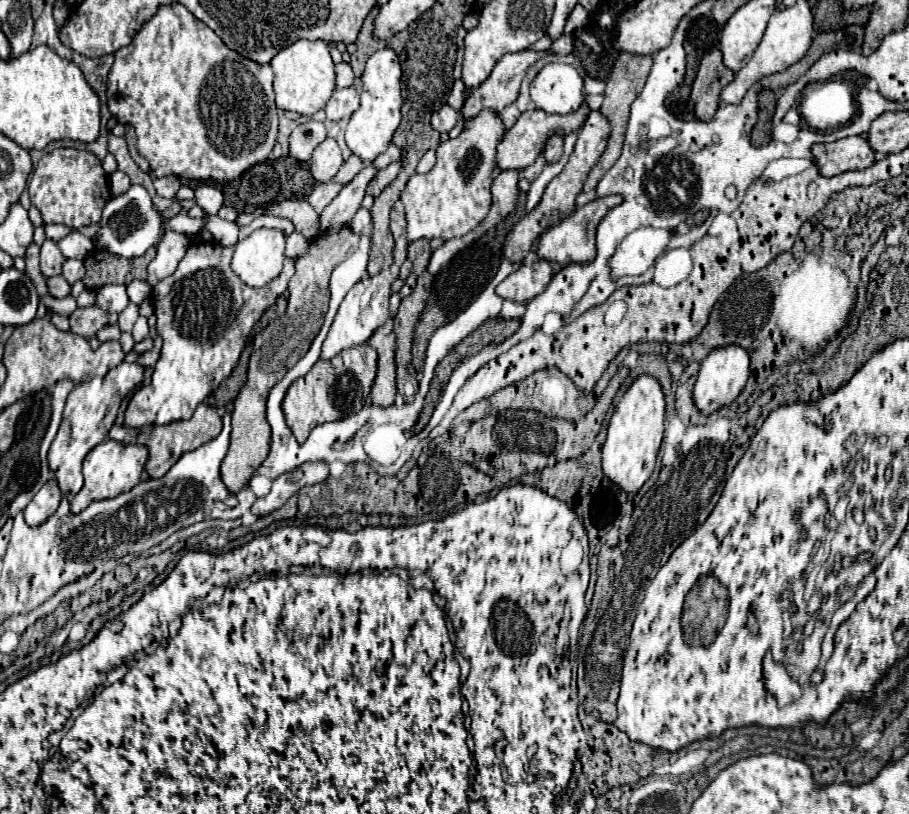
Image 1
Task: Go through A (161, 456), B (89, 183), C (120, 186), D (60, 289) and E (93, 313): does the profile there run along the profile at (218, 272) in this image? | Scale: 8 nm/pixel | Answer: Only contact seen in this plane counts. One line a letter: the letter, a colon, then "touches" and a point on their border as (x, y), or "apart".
A: touches (174, 420)
B: apart
C: apart
D: apart
E: apart

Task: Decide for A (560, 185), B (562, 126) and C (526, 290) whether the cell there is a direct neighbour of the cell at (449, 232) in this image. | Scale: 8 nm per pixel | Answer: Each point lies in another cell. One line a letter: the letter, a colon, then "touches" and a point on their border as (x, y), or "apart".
A: apart
B: touches (496, 151)
C: apart

